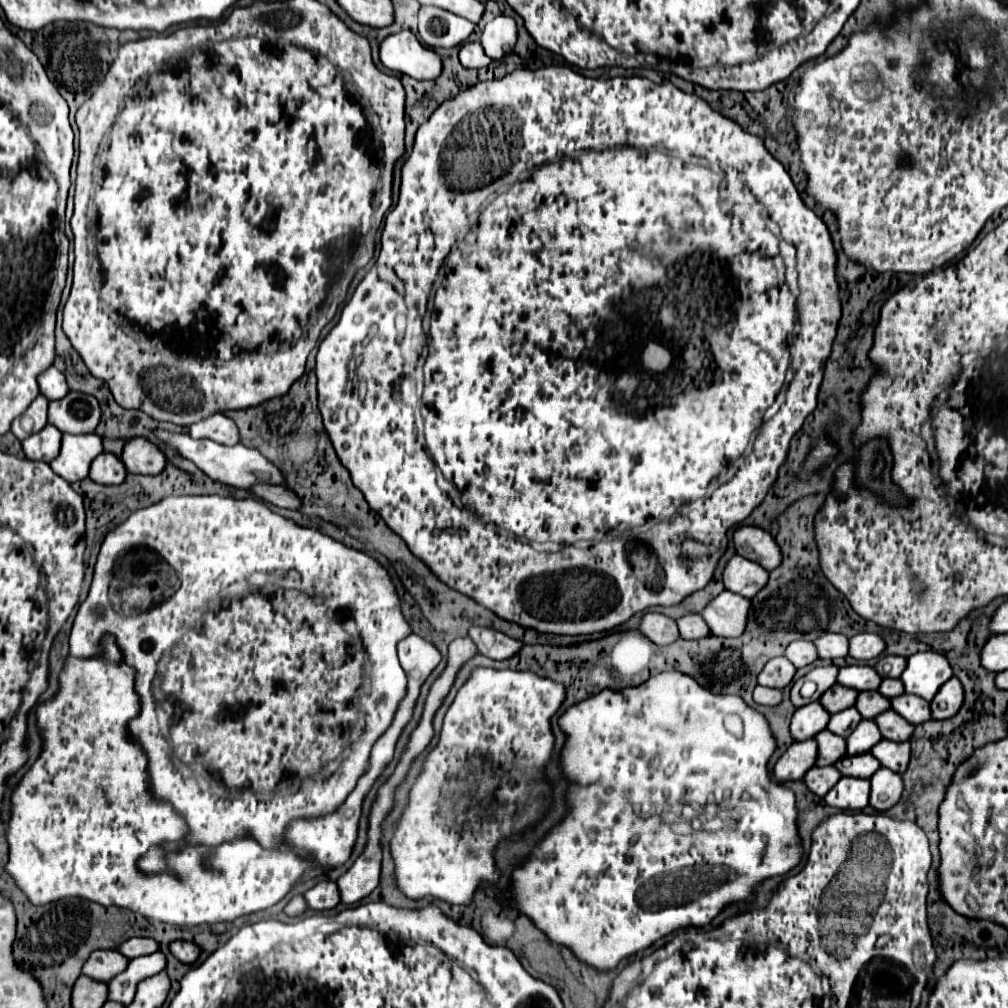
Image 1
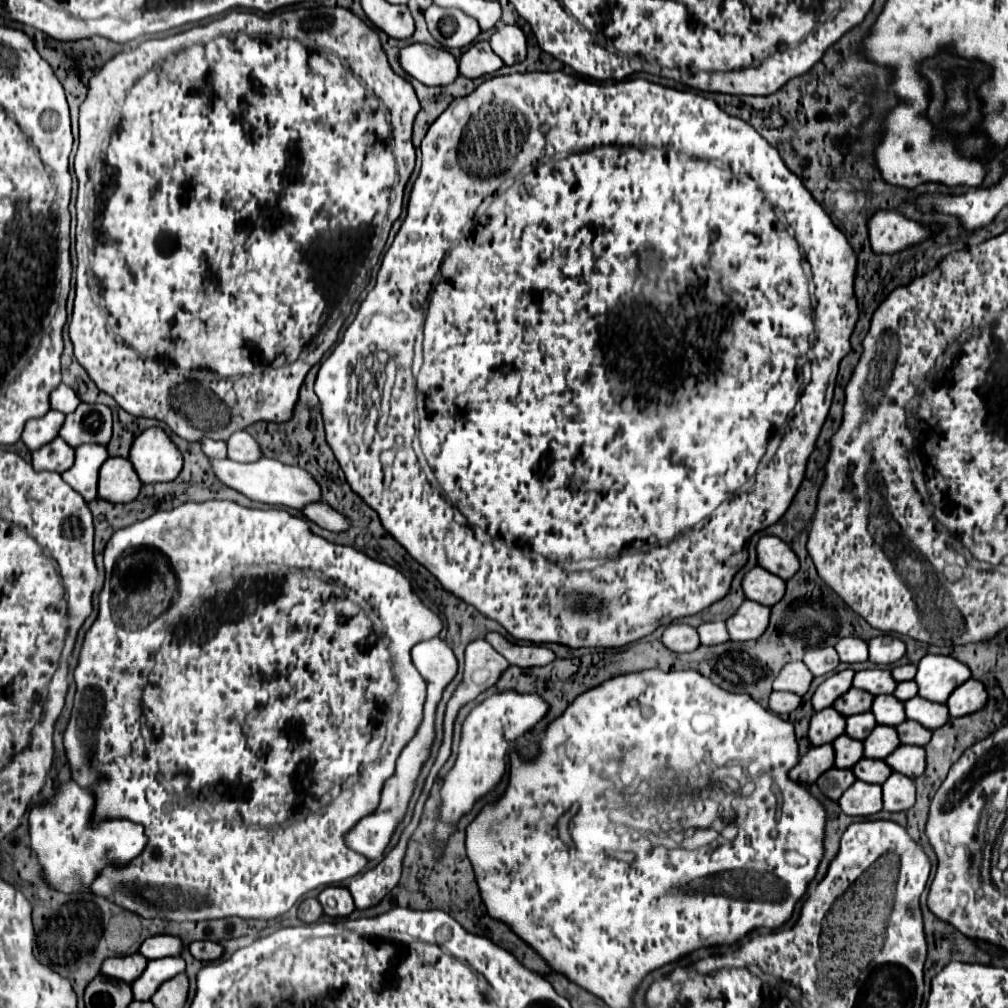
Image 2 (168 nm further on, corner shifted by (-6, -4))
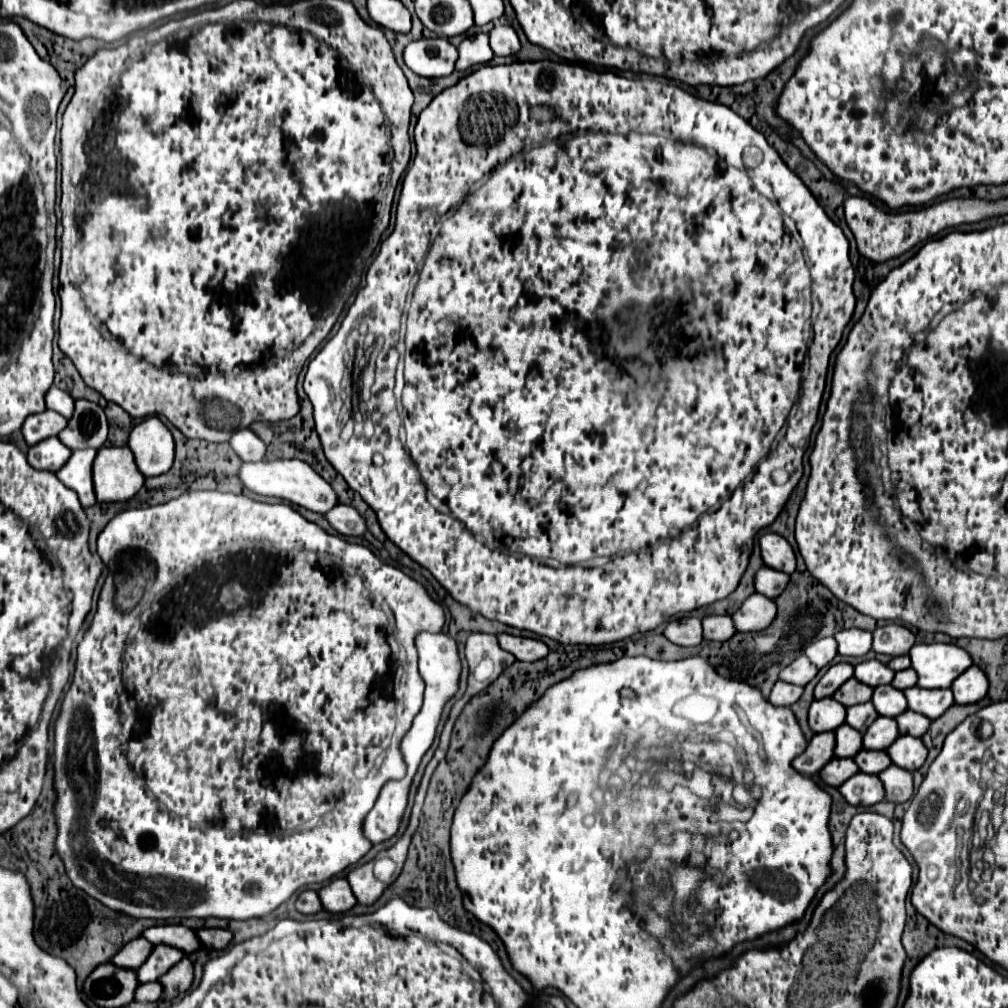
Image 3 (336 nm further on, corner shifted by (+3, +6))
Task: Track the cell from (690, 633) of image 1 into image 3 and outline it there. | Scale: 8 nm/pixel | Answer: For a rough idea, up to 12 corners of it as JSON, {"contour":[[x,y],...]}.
{"contour":[[730,616],[702,620],[706,640],[728,640],[736,634]]}

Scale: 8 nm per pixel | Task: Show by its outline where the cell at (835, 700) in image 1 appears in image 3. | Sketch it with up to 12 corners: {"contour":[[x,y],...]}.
{"contour":[[856,678],[844,682],[834,700],[856,706],[872,698],[872,686]]}

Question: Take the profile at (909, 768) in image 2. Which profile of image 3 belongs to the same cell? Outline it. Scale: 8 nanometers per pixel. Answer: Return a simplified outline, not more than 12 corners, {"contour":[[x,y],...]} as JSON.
{"contour":[[914,736],[896,738],[886,752],[896,766],[918,770],[928,756]]}

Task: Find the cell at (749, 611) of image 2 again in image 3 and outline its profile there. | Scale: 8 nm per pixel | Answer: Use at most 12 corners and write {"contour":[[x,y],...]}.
{"contour":[[752,594],[732,616],[738,632],[760,632],[776,602]]}

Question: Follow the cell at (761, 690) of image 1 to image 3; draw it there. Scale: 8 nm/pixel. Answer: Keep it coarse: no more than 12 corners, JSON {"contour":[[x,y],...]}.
{"contour":[[778,680],[772,688],[774,706],[792,706],[804,688]]}

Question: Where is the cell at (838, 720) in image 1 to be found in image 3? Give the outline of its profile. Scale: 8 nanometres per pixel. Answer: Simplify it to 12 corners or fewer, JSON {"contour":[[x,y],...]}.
{"contour":[[872,702],[850,706],[846,722],[864,734],[878,718]]}

